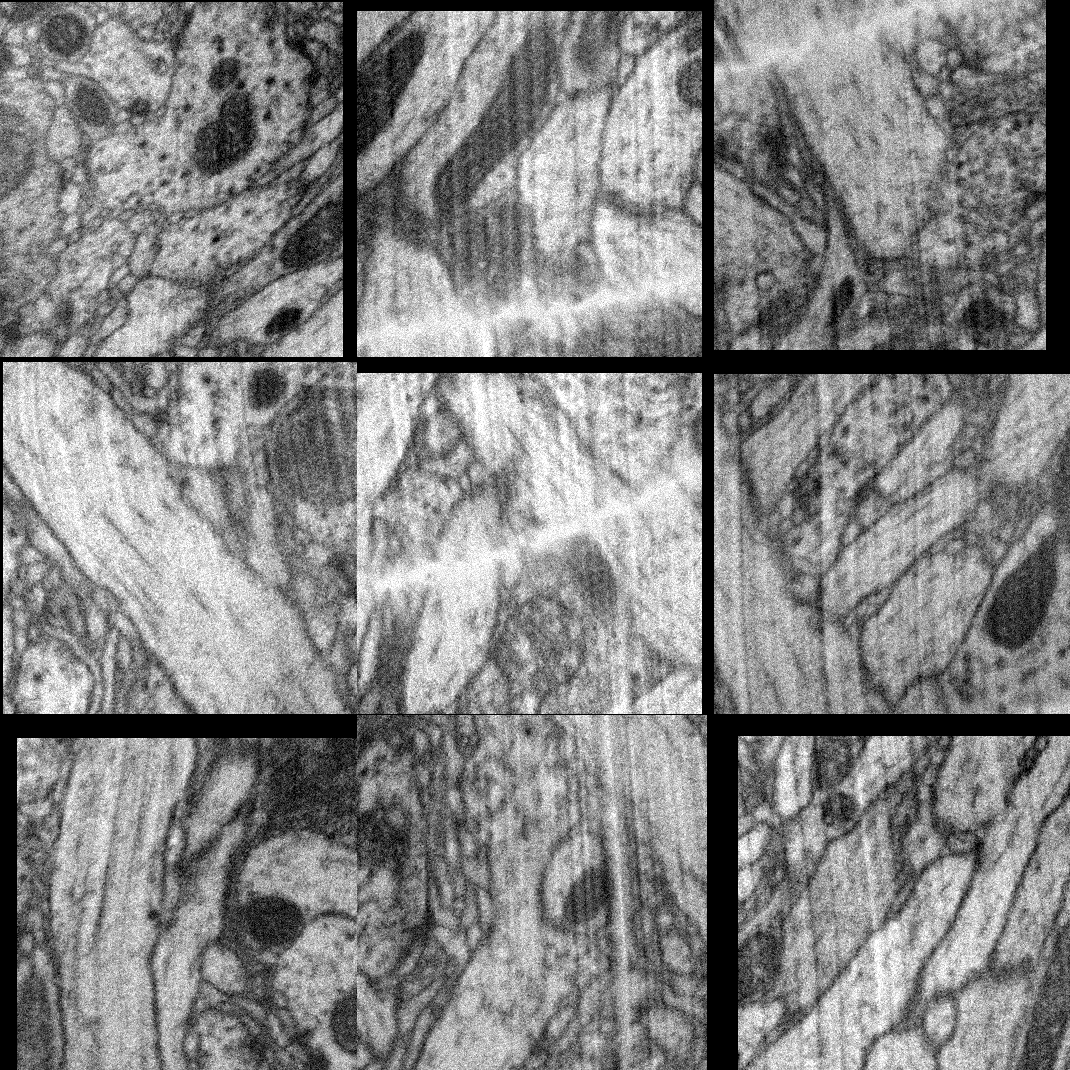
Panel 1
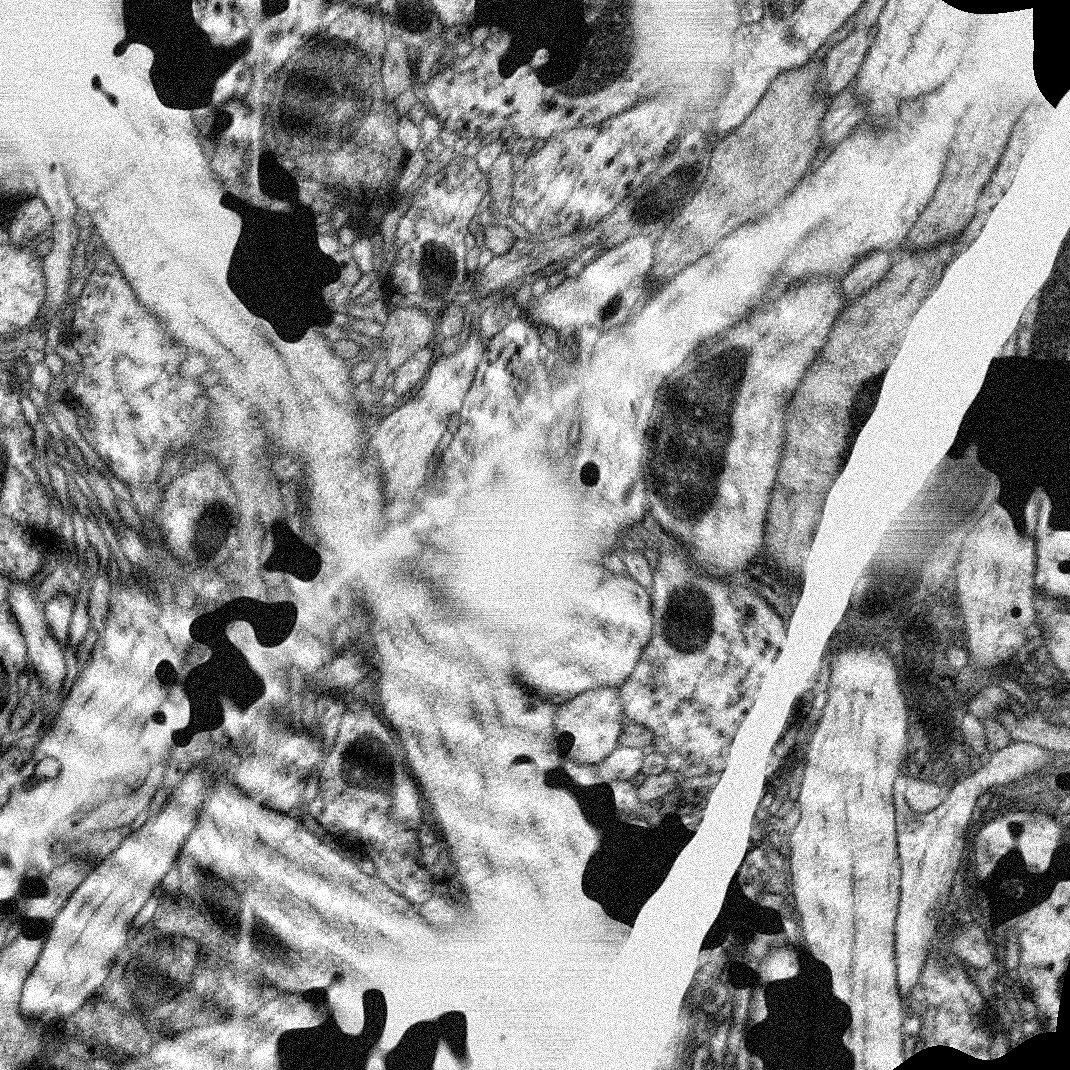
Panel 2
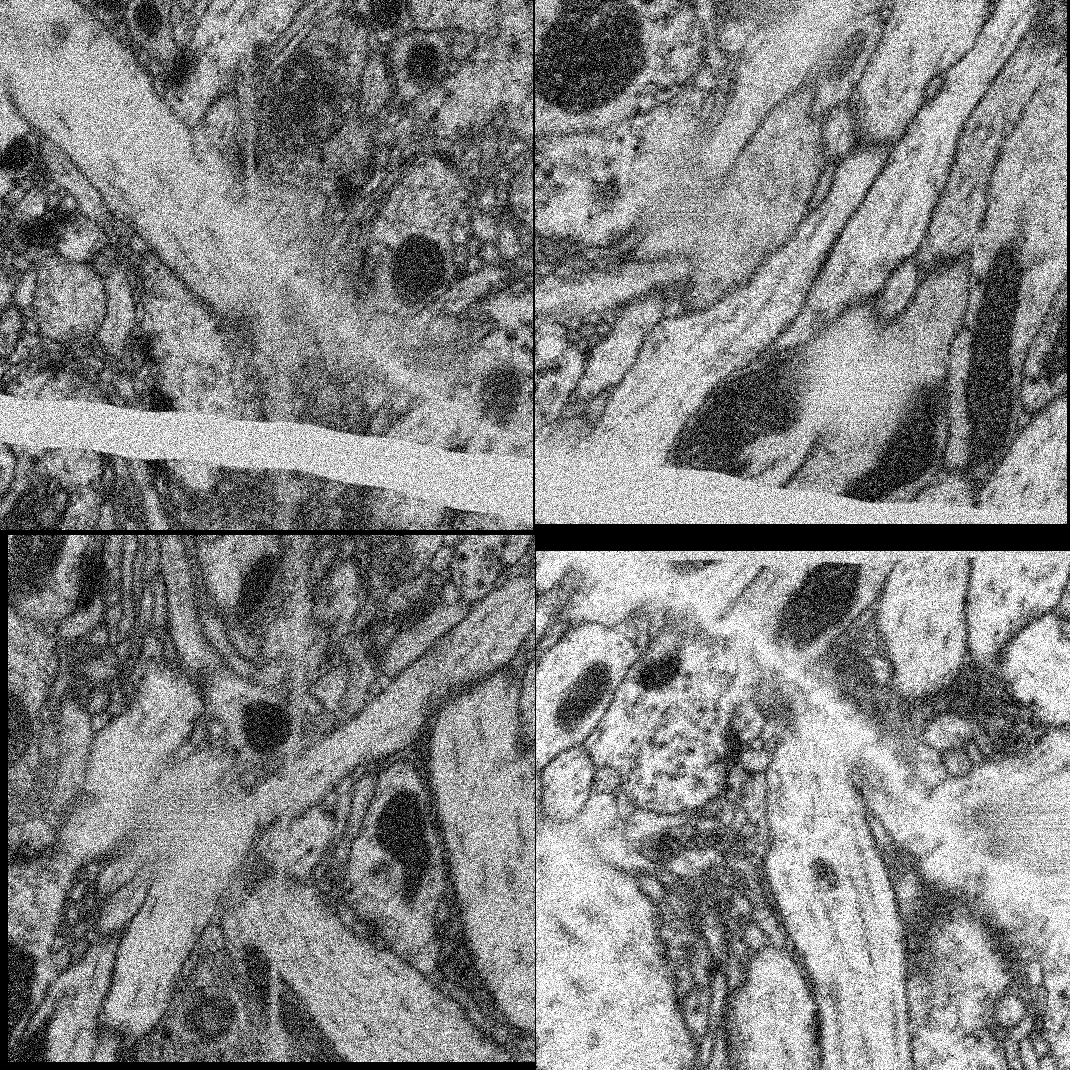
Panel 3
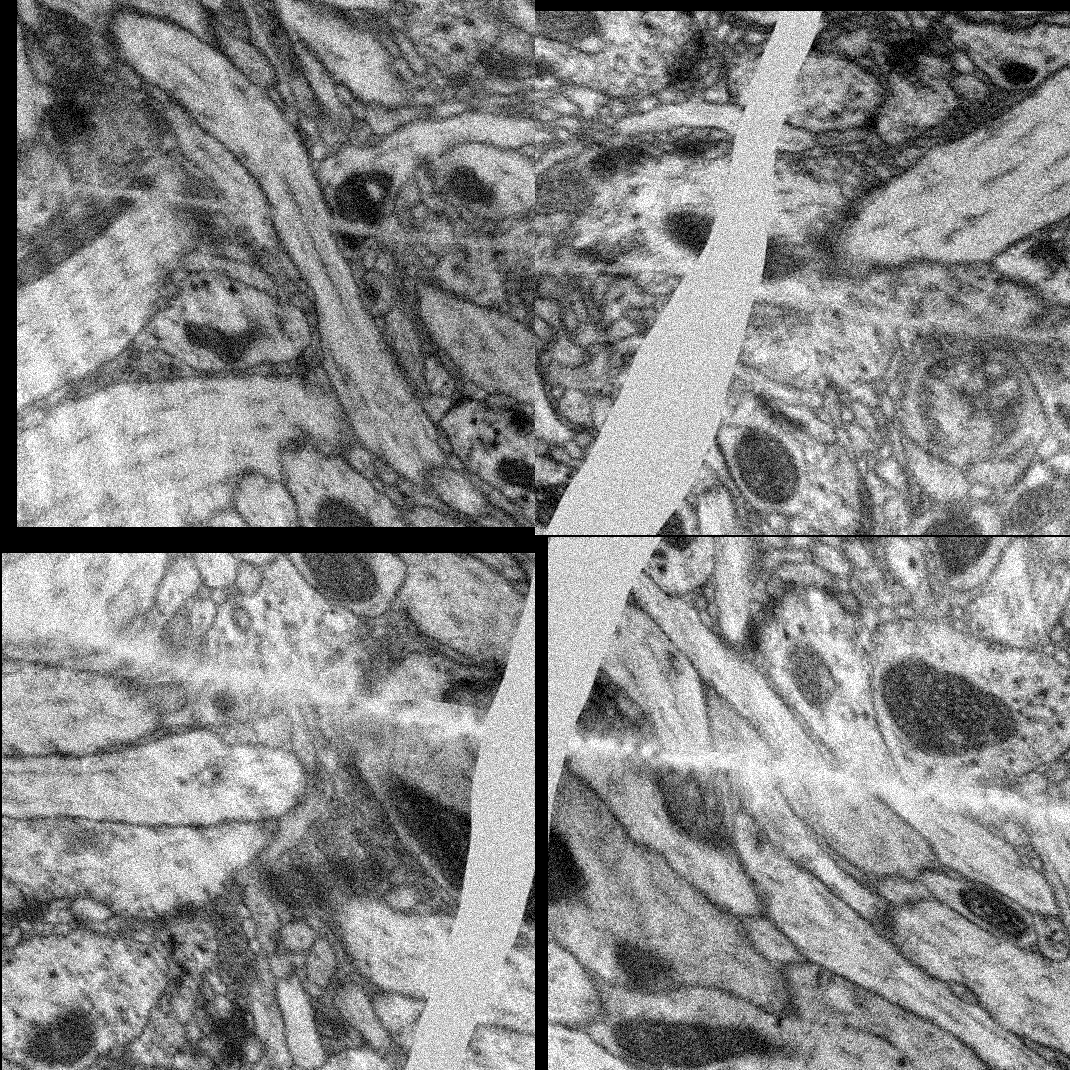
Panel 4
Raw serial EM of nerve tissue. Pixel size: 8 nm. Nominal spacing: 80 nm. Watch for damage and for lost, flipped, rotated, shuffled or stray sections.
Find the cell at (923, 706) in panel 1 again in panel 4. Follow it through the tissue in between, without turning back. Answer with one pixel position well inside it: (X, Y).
(267, 508)

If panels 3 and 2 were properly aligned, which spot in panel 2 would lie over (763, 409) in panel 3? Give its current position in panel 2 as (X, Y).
(696, 422)

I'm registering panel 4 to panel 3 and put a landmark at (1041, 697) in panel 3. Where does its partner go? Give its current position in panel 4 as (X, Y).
(359, 1062)

